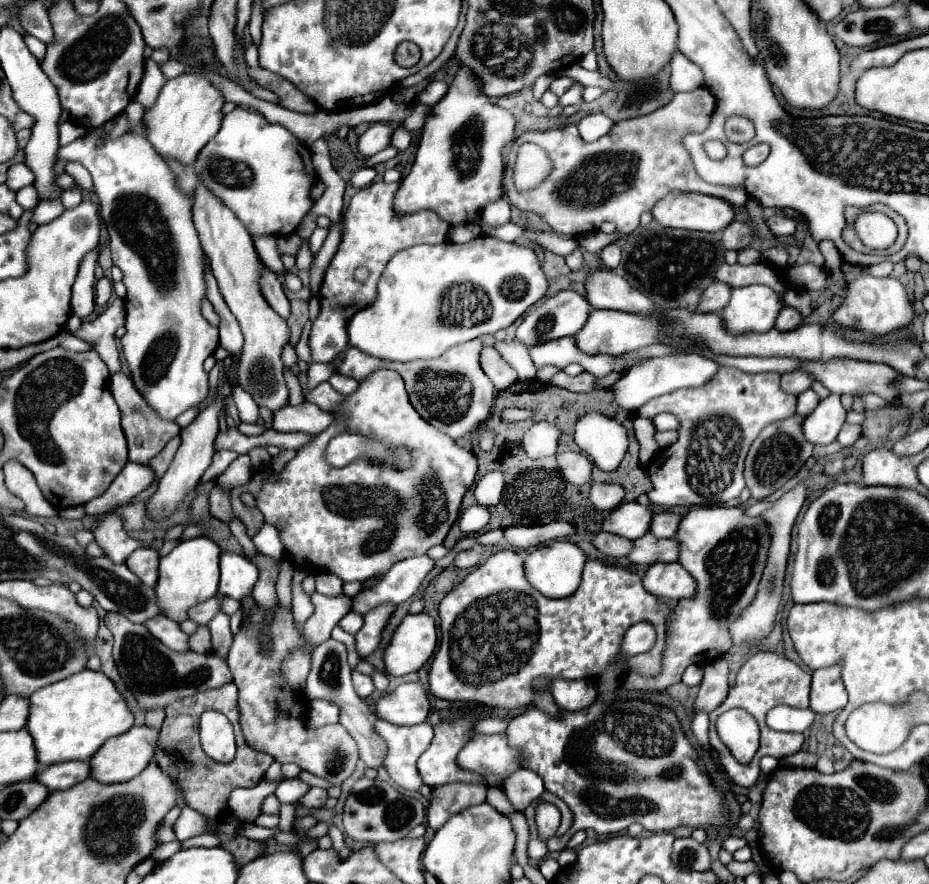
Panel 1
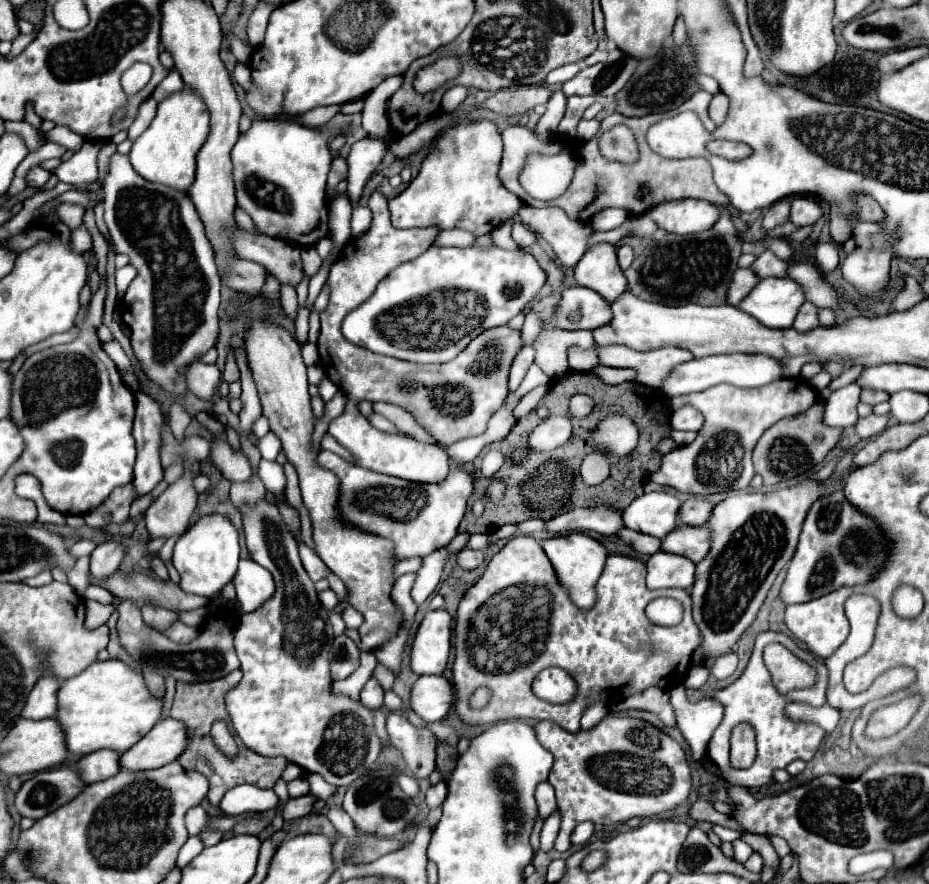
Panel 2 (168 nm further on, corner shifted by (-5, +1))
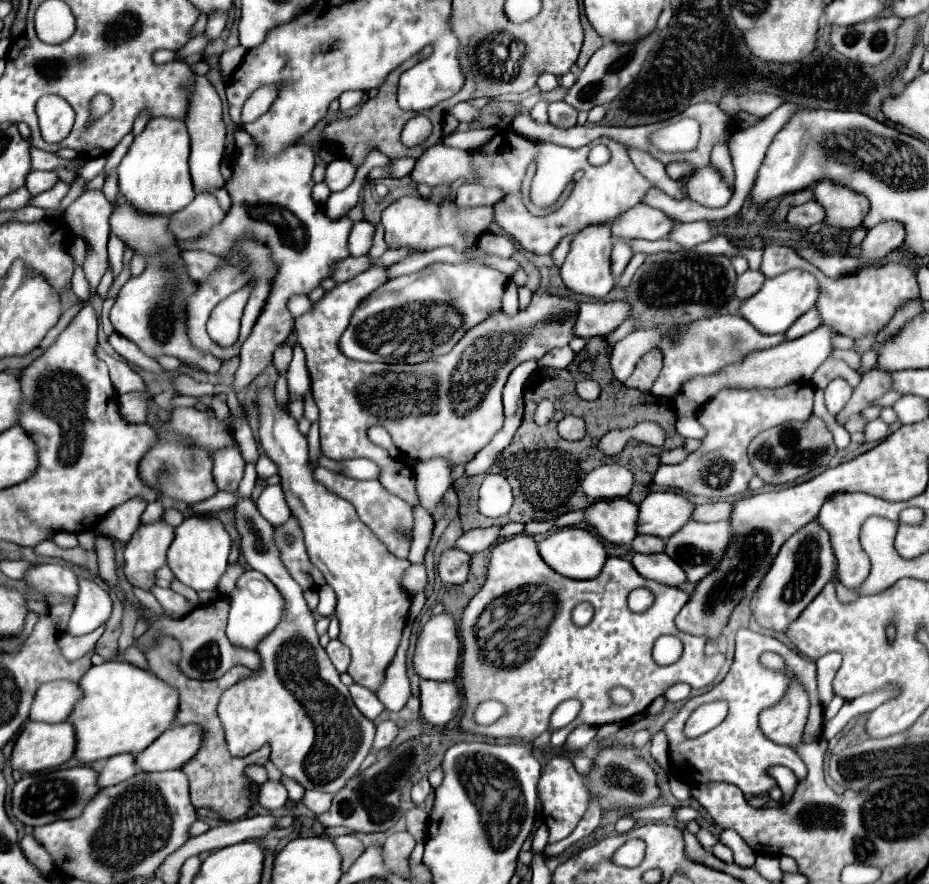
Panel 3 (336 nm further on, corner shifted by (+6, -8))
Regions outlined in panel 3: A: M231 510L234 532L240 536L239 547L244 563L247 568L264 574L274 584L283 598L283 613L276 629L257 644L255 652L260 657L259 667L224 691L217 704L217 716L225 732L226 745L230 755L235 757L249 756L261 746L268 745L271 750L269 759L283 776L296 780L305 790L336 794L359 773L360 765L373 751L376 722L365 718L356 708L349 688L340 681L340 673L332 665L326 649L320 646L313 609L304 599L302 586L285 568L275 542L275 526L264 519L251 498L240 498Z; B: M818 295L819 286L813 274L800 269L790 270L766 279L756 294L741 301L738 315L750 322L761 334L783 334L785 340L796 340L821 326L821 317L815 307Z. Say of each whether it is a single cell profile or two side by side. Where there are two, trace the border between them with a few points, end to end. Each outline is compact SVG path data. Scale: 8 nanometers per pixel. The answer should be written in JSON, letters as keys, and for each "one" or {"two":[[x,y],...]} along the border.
{"A":"one","B":{"two":[[814,307],[812,306],[808,309],[783,334]]}}

